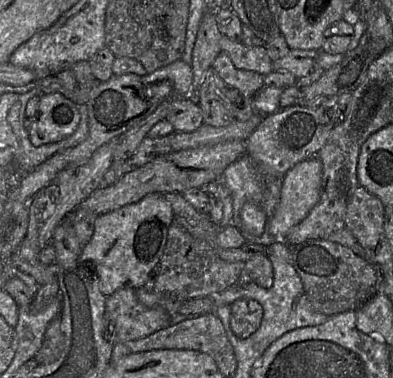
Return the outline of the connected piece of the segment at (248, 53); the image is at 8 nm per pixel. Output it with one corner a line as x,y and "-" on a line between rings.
222,36
220,49
221,52
229,55
238,69
254,71
264,76
273,72
273,61
269,57
265,45
250,47

